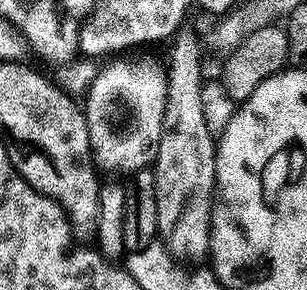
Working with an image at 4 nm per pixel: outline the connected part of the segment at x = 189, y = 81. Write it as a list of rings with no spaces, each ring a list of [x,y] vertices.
[[[181,31],[175,37],[176,50],[172,54],[172,65],[166,71],[168,93],[164,103],[164,121],[160,131],[160,140],[154,149],[154,198],[156,199],[156,230],[166,239],[171,255],[185,256],[196,260],[199,256],[207,257],[208,237],[212,235],[212,205],[216,191],[216,149],[213,135],[209,132],[202,115],[202,94],[200,86],[200,64],[194,60],[198,52],[196,36],[192,32]]]

